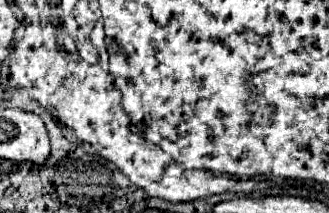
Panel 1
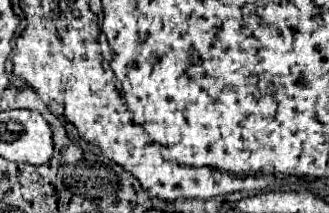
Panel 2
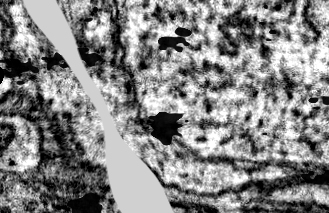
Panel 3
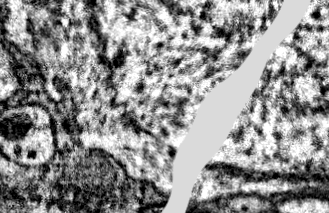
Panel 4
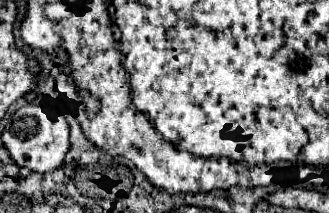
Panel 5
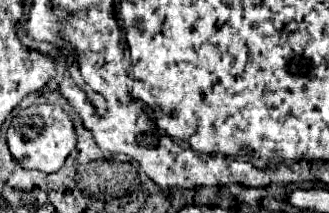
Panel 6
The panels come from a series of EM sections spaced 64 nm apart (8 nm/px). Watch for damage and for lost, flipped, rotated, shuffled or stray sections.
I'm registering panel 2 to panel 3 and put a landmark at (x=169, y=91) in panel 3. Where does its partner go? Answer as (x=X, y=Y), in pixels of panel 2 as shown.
(x=160, y=95)

